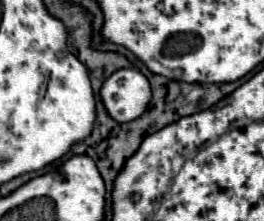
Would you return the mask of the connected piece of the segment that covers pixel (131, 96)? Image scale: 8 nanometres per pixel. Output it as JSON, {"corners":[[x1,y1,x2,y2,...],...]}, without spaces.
{"corners":[[122,68,108,76,100,88,100,100,108,116,120,124,132,122,146,110,150,102,150,84,138,70]]}

